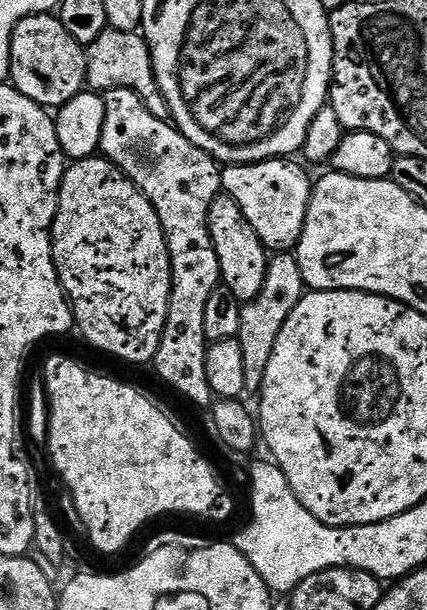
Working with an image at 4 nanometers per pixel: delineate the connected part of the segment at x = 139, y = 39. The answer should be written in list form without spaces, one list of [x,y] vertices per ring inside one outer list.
[[[107,27],[86,49],[86,84],[91,90],[105,91],[108,89],[127,89],[136,91],[140,99],[144,99],[144,107],[156,115],[156,119],[170,121],[170,108],[160,91],[160,83],[156,81],[156,71],[152,67],[152,55],[150,48],[146,46],[146,39],[141,32],[129,33],[128,31],[116,31]]]

